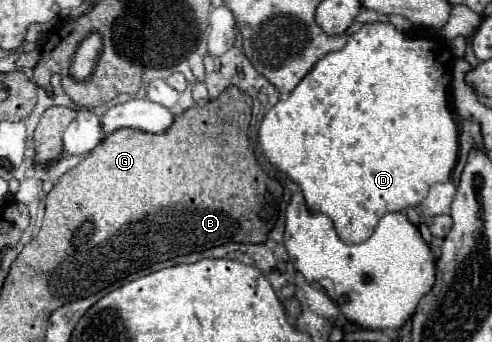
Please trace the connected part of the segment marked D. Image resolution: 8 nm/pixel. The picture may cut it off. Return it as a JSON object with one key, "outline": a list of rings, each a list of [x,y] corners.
{"outline":[[[366,22],[362,28],[352,34],[342,50],[328,52],[324,58],[320,58],[314,68],[300,80],[300,84],[290,92],[286,100],[276,102],[264,116],[260,128],[258,128],[258,144],[270,164],[274,164],[278,170],[282,170],[294,184],[302,188],[306,206],[310,212],[320,212],[326,214],[332,222],[334,228],[340,236],[342,242],[346,244],[360,244],[370,238],[374,232],[378,220],[386,212],[402,212],[410,206],[418,206],[426,196],[432,184],[436,182],[448,182],[452,168],[458,158],[458,128],[454,122],[452,106],[450,106],[450,82],[452,82],[452,54],[448,46],[438,40],[438,38],[428,38],[428,36],[406,36],[404,32],[396,30],[388,22]]]}

